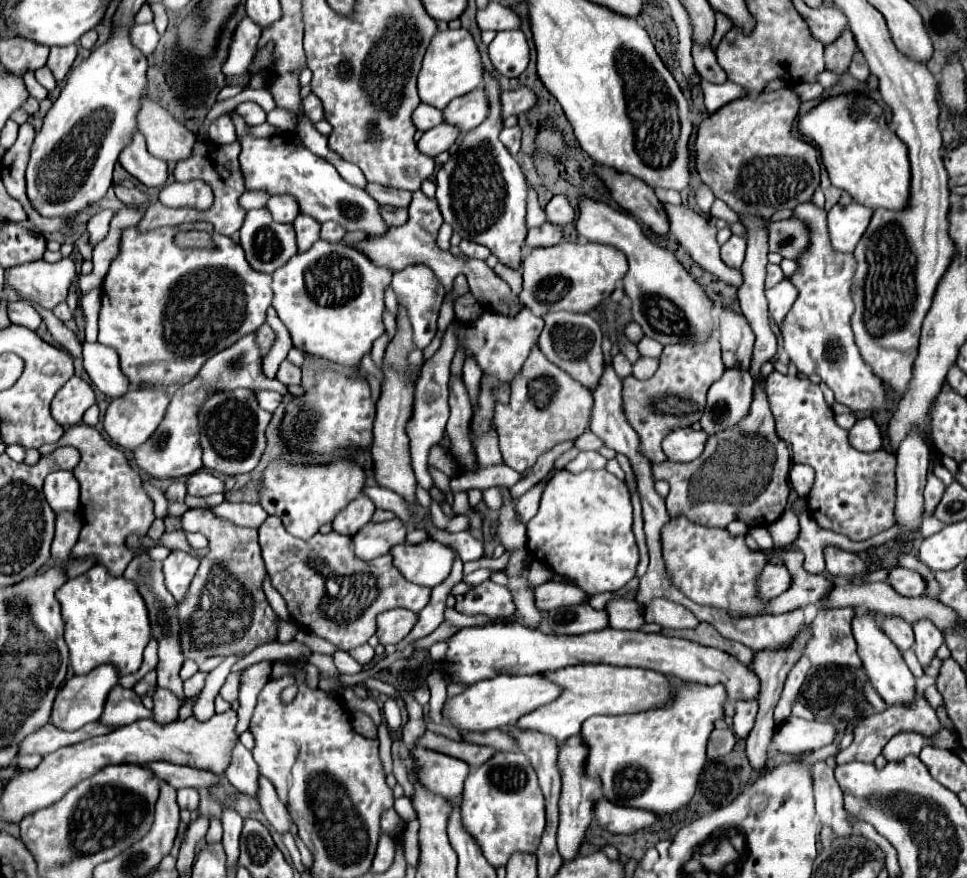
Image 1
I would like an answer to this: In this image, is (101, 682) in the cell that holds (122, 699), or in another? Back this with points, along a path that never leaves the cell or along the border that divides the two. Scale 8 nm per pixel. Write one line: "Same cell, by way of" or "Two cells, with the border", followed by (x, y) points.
Two cells, with the border (99, 721), (99, 718), (103, 715), (104, 705), (111, 688), (119, 683)

